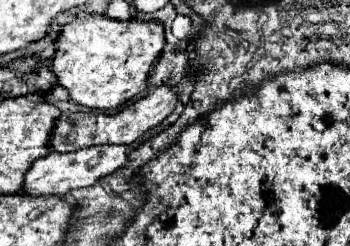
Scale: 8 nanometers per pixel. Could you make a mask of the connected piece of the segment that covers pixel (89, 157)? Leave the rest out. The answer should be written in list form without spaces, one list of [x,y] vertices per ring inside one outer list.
[[[96,146],[96,148],[82,148],[80,152],[68,152],[68,154],[58,154],[50,152],[44,158],[38,158],[30,170],[26,172],[24,178],[24,188],[22,192],[28,196],[64,196],[70,190],[92,186],[98,182],[102,176],[112,174],[114,170],[122,168],[128,160],[124,154],[126,146]]]

